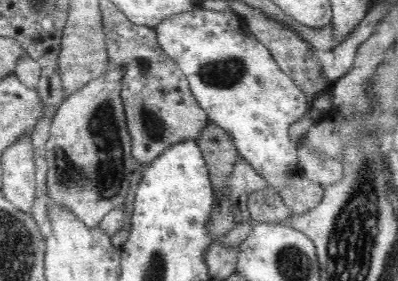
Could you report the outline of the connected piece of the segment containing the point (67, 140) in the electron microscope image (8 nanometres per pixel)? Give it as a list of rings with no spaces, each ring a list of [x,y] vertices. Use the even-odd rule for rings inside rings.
[[[110,65],[105,75],[90,79],[90,82],[87,82],[79,91],[68,95],[53,116],[49,130],[50,136],[45,144],[49,200],[72,211],[76,219],[80,219],[80,222],[88,228],[98,227],[108,212],[122,208],[131,187],[133,172],[138,168],[138,163],[131,151],[131,136],[127,129],[125,108],[121,99],[122,76],[124,76],[124,66]]]

